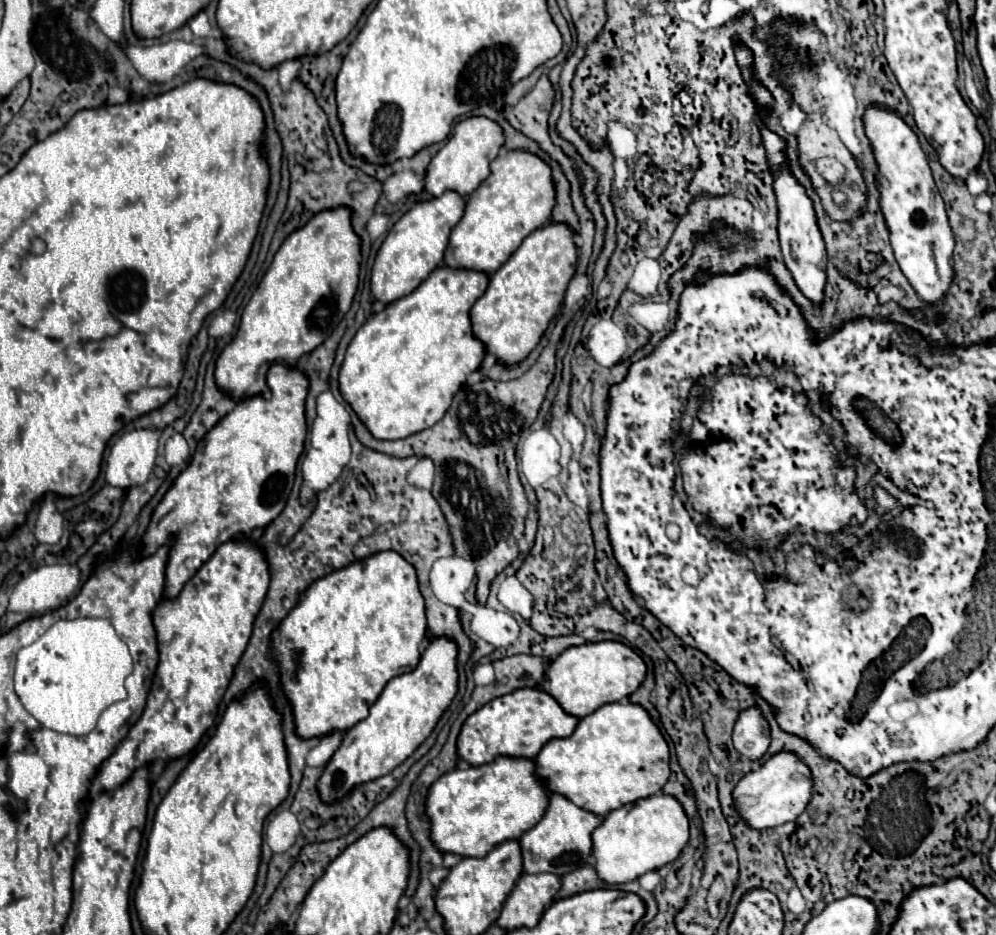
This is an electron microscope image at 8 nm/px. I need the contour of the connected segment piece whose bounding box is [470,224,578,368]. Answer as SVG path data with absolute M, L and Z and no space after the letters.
M566 224L538 228L522 242L508 262L490 276L486 292L470 308L472 334L486 346L486 354L494 354L502 366L510 368L536 348L550 320L560 310L576 262L578 250Z

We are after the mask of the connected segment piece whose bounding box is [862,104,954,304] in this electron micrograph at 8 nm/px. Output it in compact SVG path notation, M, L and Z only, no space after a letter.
M870 104L862 116L862 122L878 164L878 172L889 184L884 188L877 183L877 187L880 194L880 212L884 214L890 232L890 244L896 262L914 286L916 294L924 302L934 304L946 294L954 276L954 236L948 224L944 202L934 186L926 154L922 152L914 130L902 120L898 112L890 110L888 106Z

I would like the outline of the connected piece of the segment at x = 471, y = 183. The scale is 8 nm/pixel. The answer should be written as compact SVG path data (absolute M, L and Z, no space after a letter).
M466 118L454 126L452 136L446 146L430 160L424 176L424 190L436 198L446 190L452 190L460 196L472 194L490 174L490 162L498 156L498 150L504 144L502 128L488 118Z

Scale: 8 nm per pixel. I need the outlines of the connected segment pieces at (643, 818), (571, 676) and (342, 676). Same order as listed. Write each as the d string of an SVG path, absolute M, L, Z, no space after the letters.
M658 792L656 796L648 796L642 800L636 800L632 804L626 804L618 810L612 810L610 814L604 816L602 824L592 832L592 856L594 856L594 870L598 878L606 884L622 884L622 882L632 882L638 876L658 870L666 866L668 862L676 860L682 848L688 842L688 818L680 806L680 802L672 796L666 796Z
M588 642L582 646L570 646L560 656L556 656L548 664L540 688L548 692L564 708L564 712L576 718L584 718L586 714L598 710L602 704L628 698L640 686L644 676L644 660L628 646L620 642Z
M394 550L378 552L312 582L304 598L278 624L270 638L270 652L280 666L282 692L292 706L296 736L322 738L332 732L346 732L366 718L368 708L376 702L384 686L392 678L416 668L424 638L426 614L416 570L400 554L394 554Z

